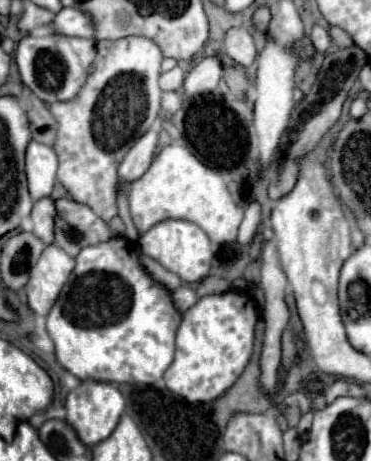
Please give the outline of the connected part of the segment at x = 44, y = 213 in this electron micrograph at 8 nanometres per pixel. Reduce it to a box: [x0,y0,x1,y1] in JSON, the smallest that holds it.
[31,198,55,244]

